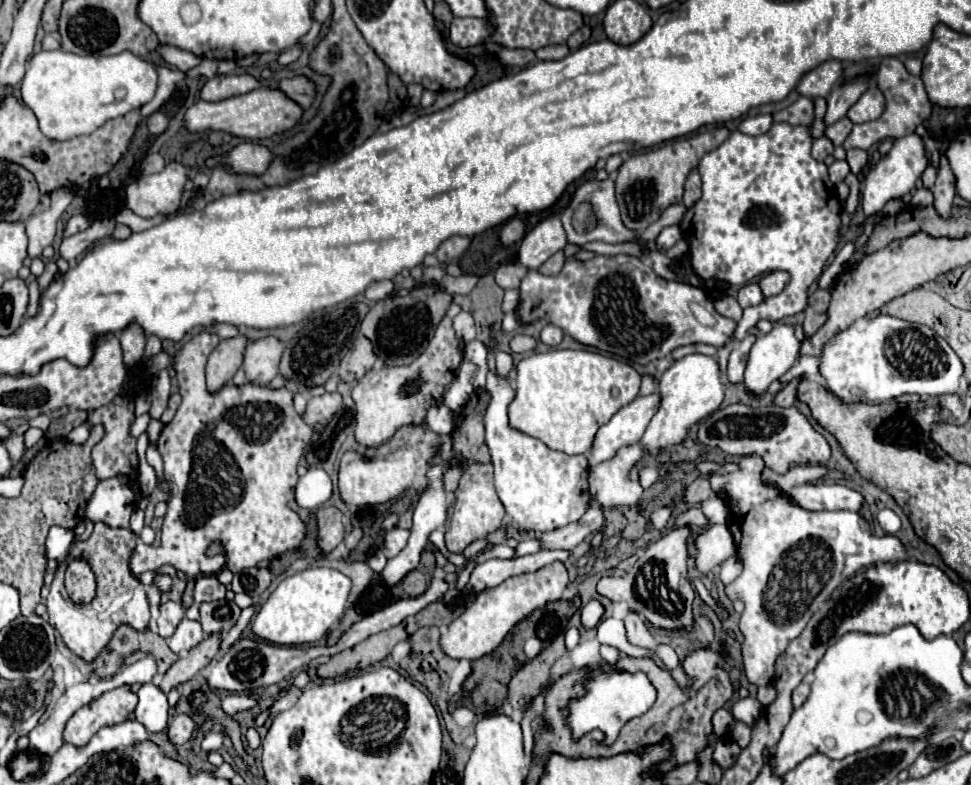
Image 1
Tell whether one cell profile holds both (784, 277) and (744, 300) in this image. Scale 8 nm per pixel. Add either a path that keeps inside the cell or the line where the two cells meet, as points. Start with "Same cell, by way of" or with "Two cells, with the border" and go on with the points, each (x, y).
Two cells, with the border (757, 280), (758, 286), (760, 287), (760, 290), (762, 291), (762, 294), (764, 295), (765, 299)

